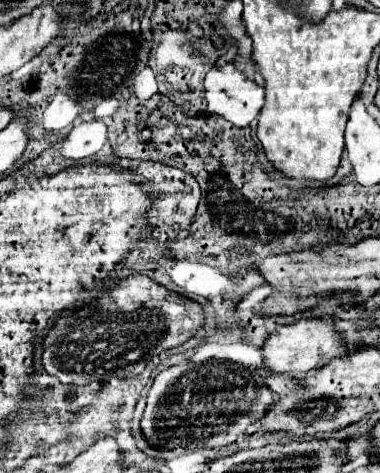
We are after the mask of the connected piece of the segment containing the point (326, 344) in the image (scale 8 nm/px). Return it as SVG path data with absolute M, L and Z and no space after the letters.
M324 318L324 320L300 320L296 324L290 326L280 326L274 334L270 334L268 342L262 348L262 370L268 372L276 372L276 374L306 374L308 370L316 370L322 368L324 364L328 364L332 358L344 356L348 354L346 346L342 346L340 342L340 334L336 334L334 330L334 322L332 318Z

